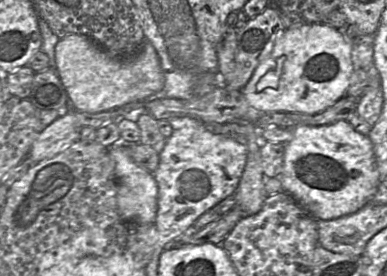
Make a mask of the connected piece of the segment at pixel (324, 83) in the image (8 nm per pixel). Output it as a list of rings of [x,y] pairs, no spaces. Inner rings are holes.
[[[323,23],[304,24],[285,28],[279,34],[272,51],[258,65],[241,91],[246,101],[260,111],[317,114],[346,95],[353,72],[352,42],[342,31]]]

